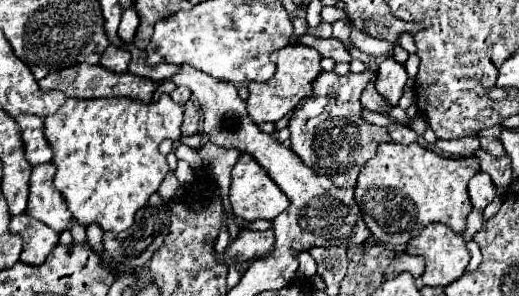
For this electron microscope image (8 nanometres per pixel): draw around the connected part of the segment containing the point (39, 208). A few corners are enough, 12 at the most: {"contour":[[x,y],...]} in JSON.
{"contour":[[52,162],[32,168],[26,212],[60,234],[72,214]]}

